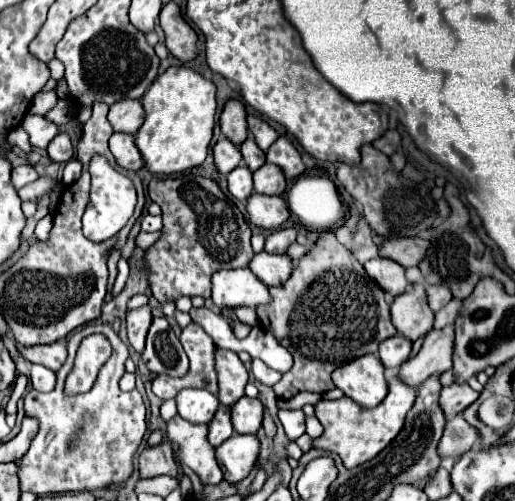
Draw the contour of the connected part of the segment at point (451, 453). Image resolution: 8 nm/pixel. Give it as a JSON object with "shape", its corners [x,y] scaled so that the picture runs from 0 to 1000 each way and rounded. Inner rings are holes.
{"shape":[[[887,828],[887,832],[868,840],[849,904],[856,916],[860,912],[880,916],[887,908],[907,904],[922,888],[922,880],[930,880],[930,864],[895,828]]]}

